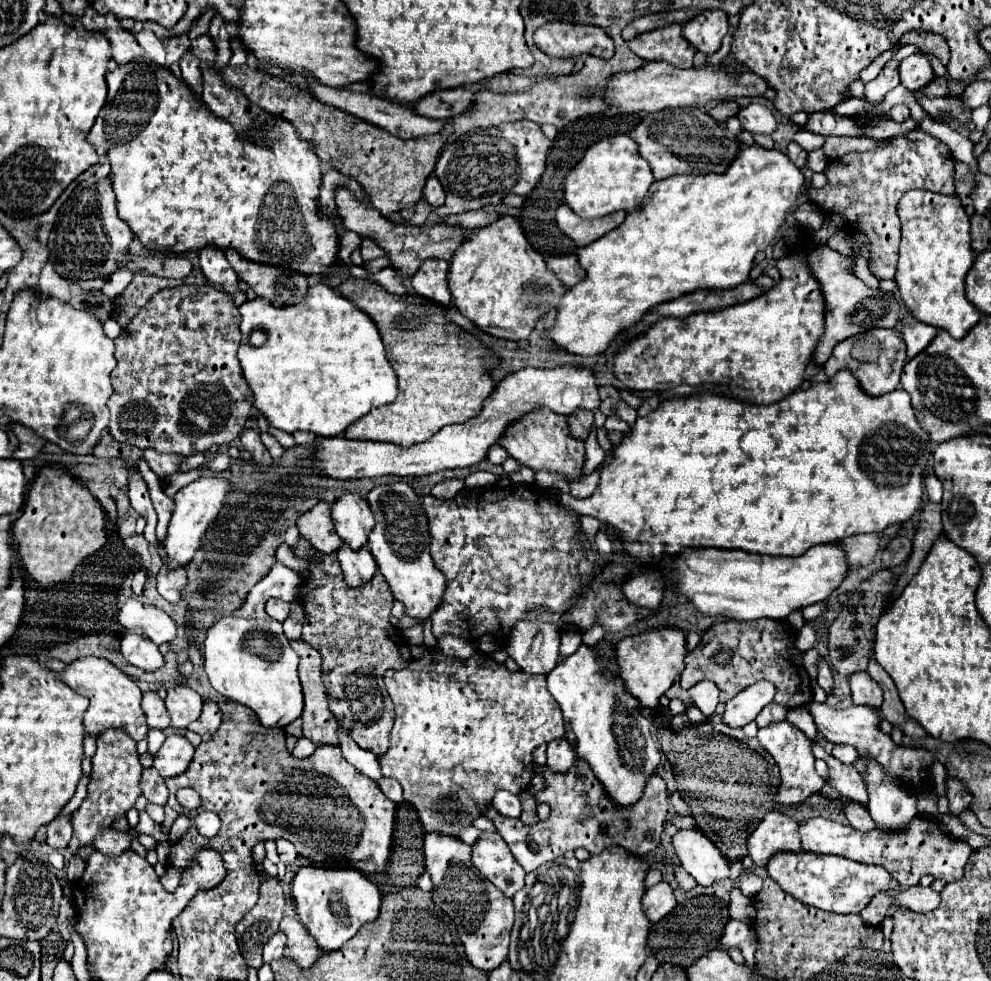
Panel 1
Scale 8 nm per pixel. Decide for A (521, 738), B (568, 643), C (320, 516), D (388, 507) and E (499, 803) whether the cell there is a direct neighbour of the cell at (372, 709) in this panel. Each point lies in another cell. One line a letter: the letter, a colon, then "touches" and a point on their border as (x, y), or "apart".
A: touches (391, 702)
B: apart
C: touches (315, 547)
D: touches (386, 582)
E: apart

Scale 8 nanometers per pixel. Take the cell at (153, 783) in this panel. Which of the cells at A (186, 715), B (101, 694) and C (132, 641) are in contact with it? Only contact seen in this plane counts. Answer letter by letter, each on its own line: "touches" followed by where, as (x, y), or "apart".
A: apart
B: apart
C: apart

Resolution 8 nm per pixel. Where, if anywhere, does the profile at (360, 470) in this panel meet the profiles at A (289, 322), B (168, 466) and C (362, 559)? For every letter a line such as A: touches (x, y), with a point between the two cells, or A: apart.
A: touches (333, 436)
B: apart
C: apart

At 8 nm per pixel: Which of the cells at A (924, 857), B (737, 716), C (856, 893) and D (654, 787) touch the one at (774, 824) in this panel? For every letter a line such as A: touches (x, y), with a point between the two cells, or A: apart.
A: touches (799, 837)
B: apart
C: touches (791, 851)
D: apart

